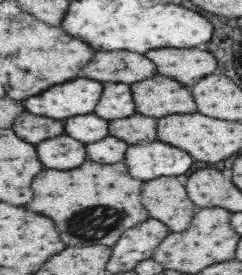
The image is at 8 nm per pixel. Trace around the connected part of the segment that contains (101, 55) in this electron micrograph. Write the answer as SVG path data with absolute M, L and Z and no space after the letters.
M97 50L93 61L83 69L83 75L95 81L113 81L113 83L137 83L143 79L149 79L155 75L155 63L151 63L149 58L139 53L131 53L131 51L117 50L113 53L109 51Z

